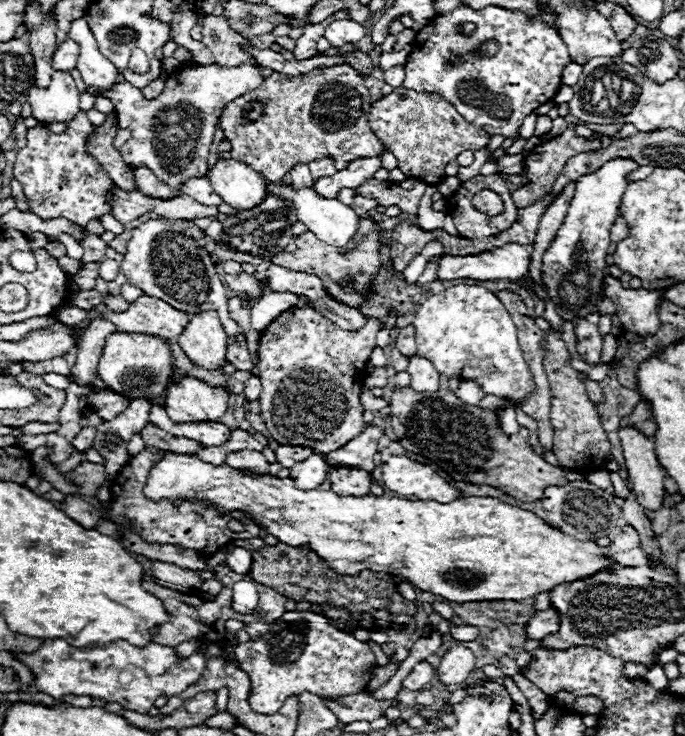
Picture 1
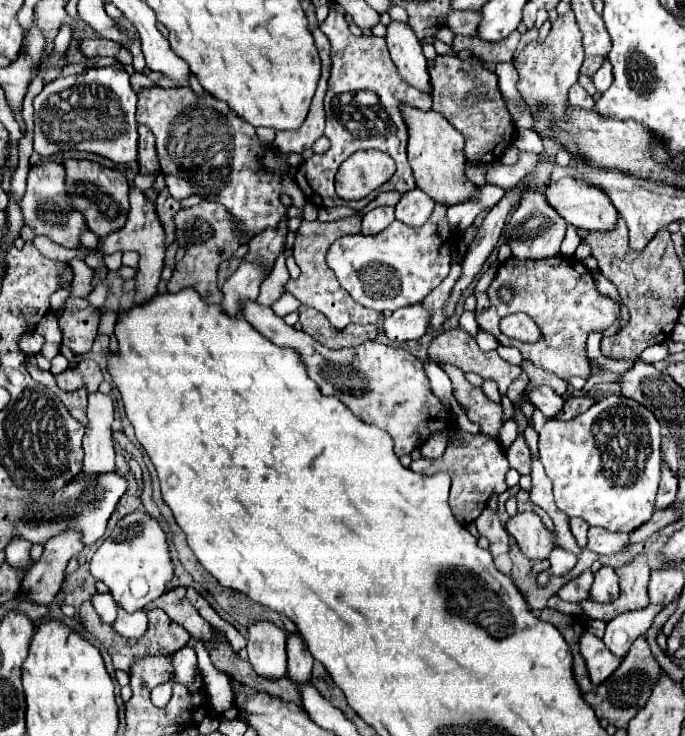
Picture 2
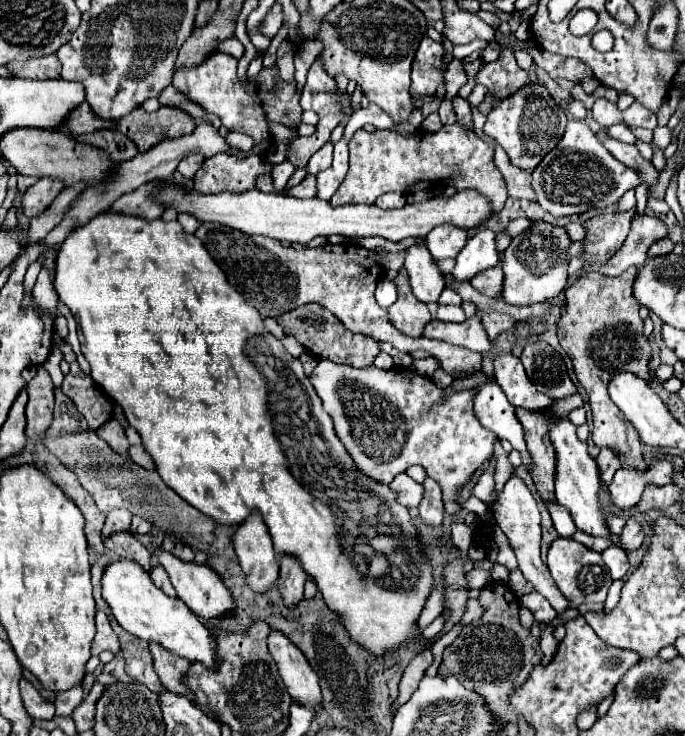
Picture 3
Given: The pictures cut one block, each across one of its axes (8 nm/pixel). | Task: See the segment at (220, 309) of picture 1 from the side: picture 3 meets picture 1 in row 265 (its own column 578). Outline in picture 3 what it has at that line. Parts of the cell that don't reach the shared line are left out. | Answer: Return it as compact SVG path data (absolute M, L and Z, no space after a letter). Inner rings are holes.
M580 120L568 122L562 140L532 172L536 202L552 216L570 216L582 214L586 210L608 208L618 202L626 190L636 188L638 184L638 174L610 156L610 152L598 142L588 124Z

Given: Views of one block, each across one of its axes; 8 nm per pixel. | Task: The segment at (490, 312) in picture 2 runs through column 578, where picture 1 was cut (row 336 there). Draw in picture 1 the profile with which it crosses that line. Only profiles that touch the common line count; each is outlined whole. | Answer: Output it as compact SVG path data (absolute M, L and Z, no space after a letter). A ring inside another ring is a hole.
M310 306L290 308L282 312L260 336L260 416L264 418L266 428L276 442L288 446L308 446L318 454L330 454L342 448L352 438L356 438L358 434L362 434L362 430L366 428L360 406L360 392L364 386L362 378L366 378L366 360L372 348L376 346L376 334L382 330L382 324L378 320L366 320L368 322L362 330L348 332L334 326L334 322L330 322L328 318L322 318ZM296 370L326 374L292 374ZM300 384L308 386L300 388Z

